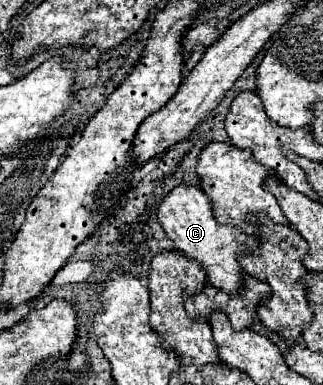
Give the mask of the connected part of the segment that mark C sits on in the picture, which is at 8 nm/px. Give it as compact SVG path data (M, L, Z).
M187 184L175 186L157 206L157 220L167 232L167 236L173 240L177 250L181 250L187 258L201 262L209 284L229 294L241 290L243 268L239 266L237 256L255 250L257 244L253 236L243 234L239 228L219 224L211 212L211 202L207 200L201 188Z

